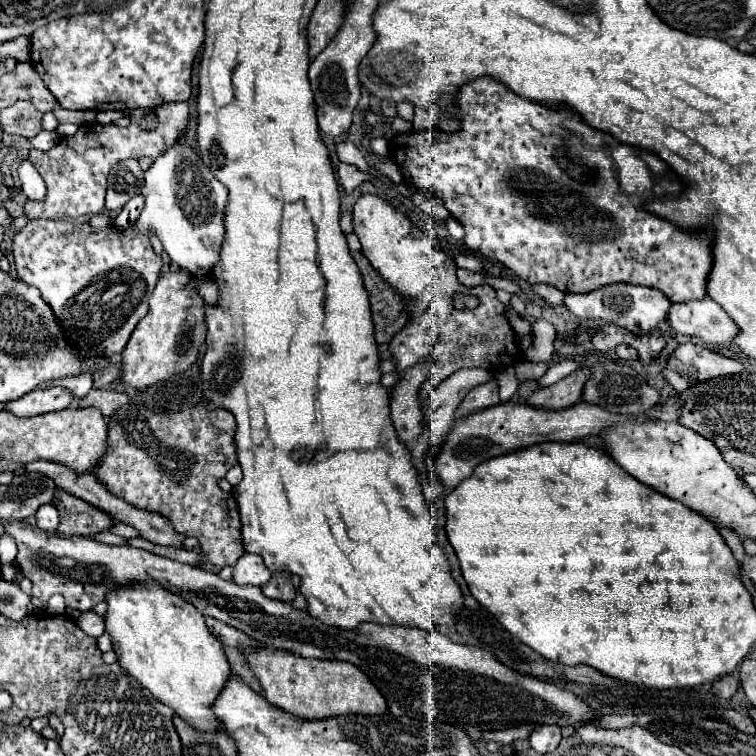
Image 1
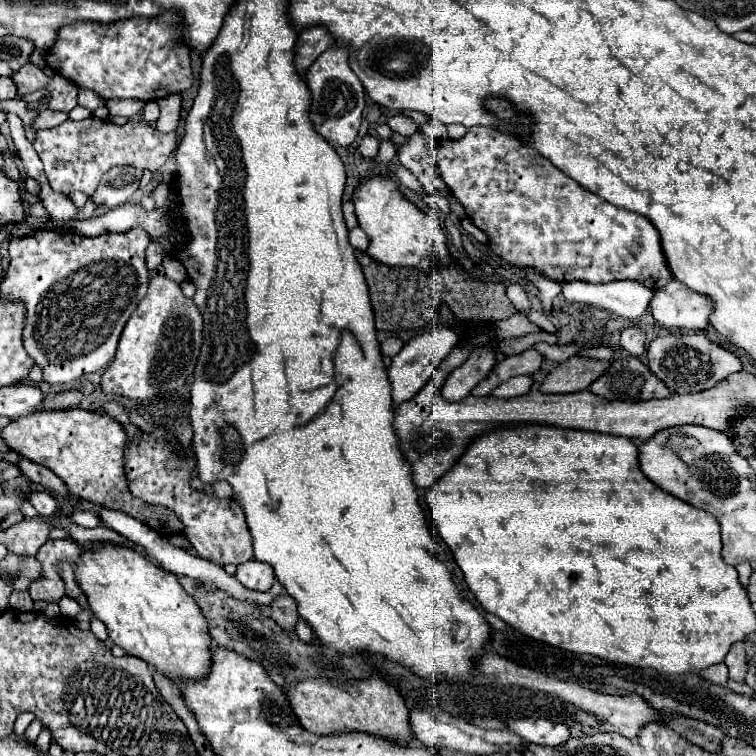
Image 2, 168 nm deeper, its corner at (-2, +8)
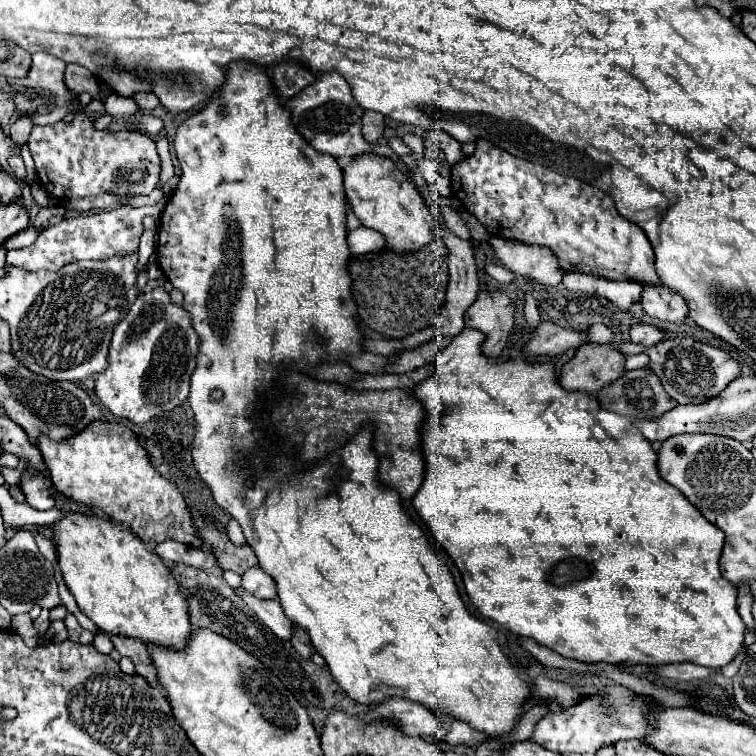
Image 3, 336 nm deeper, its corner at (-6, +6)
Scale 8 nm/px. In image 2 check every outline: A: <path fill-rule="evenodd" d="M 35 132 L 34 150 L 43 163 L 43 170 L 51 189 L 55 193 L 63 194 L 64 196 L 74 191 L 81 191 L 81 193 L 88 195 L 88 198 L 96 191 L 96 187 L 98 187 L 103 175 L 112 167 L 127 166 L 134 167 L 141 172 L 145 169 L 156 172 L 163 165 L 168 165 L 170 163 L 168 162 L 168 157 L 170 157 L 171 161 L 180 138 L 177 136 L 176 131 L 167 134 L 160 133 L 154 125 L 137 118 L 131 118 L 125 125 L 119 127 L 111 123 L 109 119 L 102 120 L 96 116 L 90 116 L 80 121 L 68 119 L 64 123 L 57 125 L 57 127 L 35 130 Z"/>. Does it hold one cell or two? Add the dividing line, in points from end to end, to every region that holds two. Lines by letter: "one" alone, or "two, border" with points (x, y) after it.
A: one

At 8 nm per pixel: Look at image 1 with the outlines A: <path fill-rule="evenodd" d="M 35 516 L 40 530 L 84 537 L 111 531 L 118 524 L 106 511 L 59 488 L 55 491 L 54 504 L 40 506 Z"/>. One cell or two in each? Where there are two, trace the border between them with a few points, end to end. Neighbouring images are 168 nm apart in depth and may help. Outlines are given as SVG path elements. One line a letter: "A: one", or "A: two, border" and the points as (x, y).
A: two, border (54, 503), (59, 514), (57, 531)

